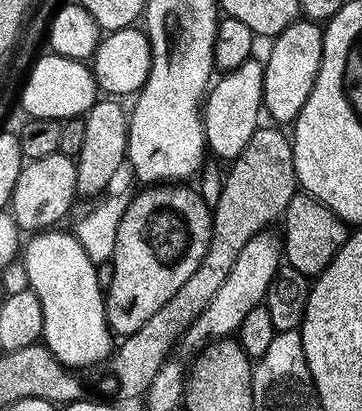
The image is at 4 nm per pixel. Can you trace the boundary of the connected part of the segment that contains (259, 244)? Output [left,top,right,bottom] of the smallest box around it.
[182,230,284,349]

